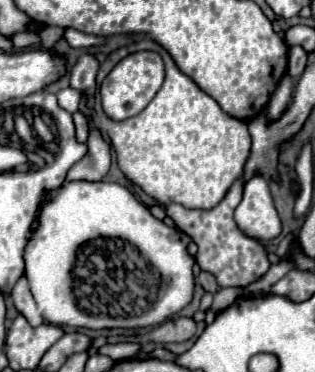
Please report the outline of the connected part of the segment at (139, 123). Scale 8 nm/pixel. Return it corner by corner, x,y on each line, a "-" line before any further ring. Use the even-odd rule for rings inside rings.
143,39
139,43
131,43
127,47
121,47
117,51
113,51
107,59
100,65
96,76
96,92
94,101
95,121
99,125
99,129
103,133
109,135
111,145
115,149
117,155
117,165
123,171
123,175
139,185
149,197
155,199
155,203
159,203
161,207
169,205
169,203
181,203
189,209
213,209
229,191
229,187
235,183
237,177
241,177
245,163
249,159
251,153
251,137
247,131
247,123
229,117
227,113
223,113
223,109
217,105
217,101
213,97
209,97
205,91
201,91
193,79
189,79
185,73
181,73
175,65
175,61
171,59
171,55
155,41
151,39
-
135,51
157,51
163,61
165,61
165,81
161,85
161,89
157,91
157,95
153,97
153,101
135,117
125,119
125,121
113,121
109,119
101,106
101,97
99,94
100,86
105,77
110,73
117,61
125,59
127,55
135,53

